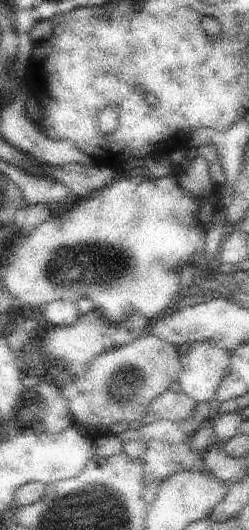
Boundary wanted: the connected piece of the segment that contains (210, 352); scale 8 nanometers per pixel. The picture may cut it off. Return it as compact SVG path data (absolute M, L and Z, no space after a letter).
M193 343L187 349L183 349L181 355L181 375L177 383L181 385L181 393L189 395L197 403L213 403L219 385L231 371L231 353L219 345L209 343Z

